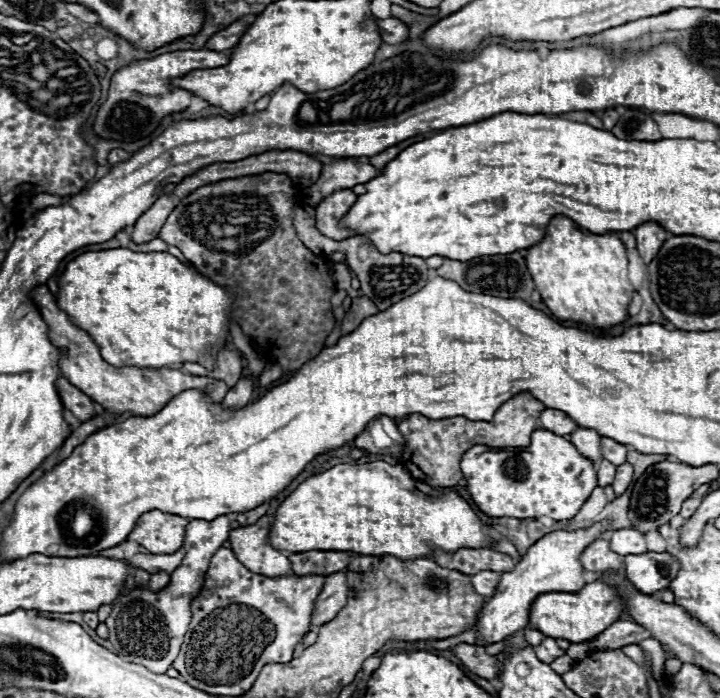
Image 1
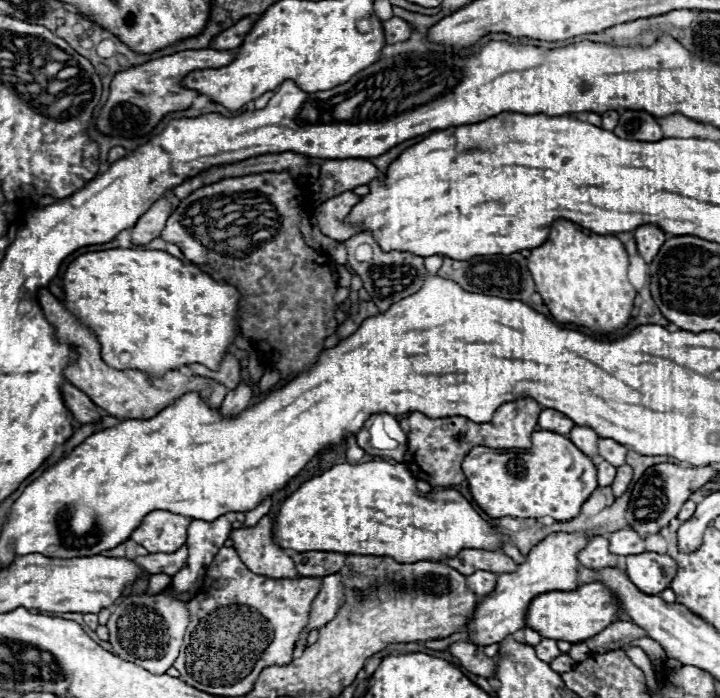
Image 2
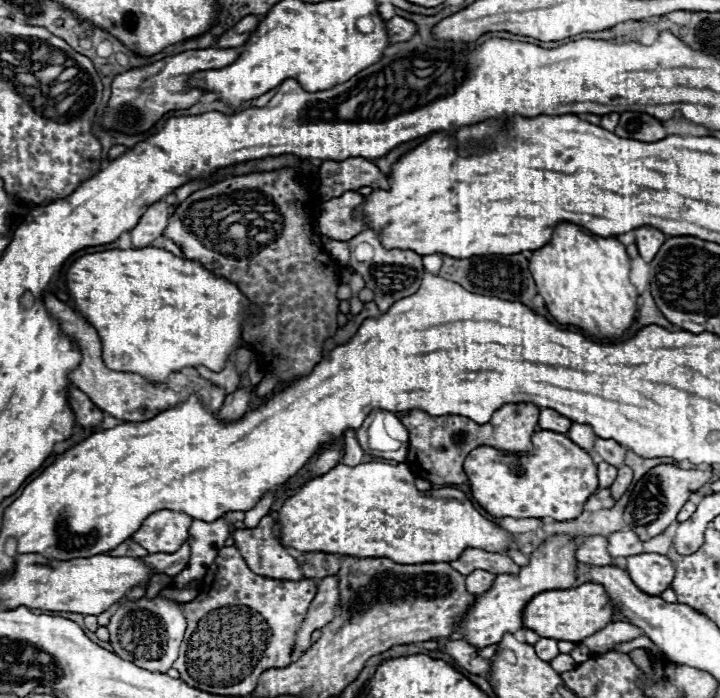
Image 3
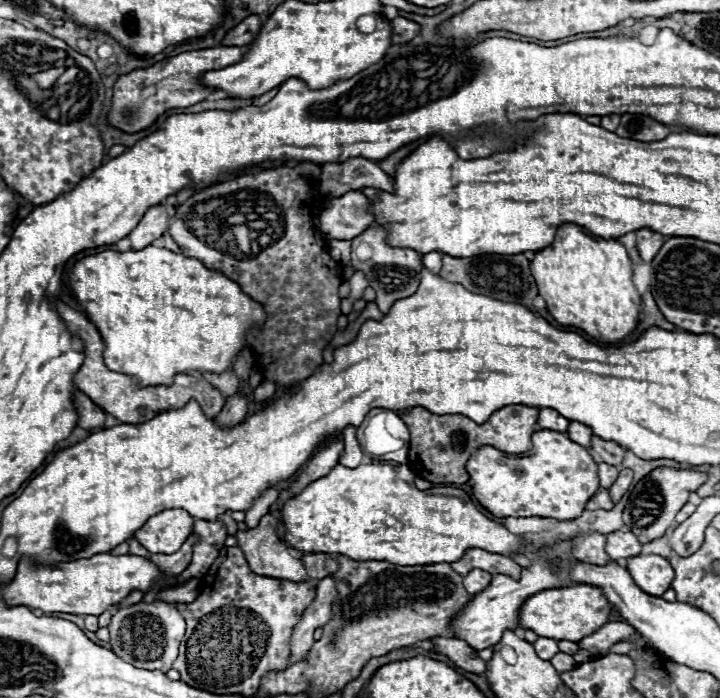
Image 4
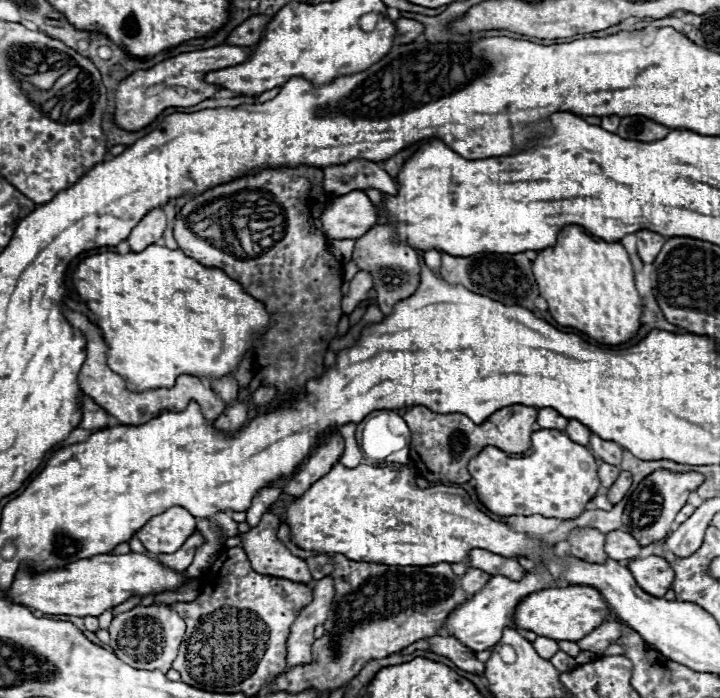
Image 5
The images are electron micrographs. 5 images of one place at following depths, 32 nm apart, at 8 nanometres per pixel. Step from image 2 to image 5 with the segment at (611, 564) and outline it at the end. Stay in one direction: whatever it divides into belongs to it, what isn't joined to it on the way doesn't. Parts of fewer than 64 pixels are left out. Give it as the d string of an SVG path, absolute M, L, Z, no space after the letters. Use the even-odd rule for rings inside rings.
M584 528L584 530L574 530L568 536L570 542L570 556L586 560L586 562L594 562L594 564L602 564L608 560L606 552L604 552L604 540L606 536L594 528Z

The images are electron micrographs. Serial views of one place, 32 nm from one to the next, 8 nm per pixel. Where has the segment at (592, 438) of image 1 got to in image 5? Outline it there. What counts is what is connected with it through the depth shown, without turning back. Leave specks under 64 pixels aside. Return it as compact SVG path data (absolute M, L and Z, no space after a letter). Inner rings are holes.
M570 420L570 422L568 422L568 428L566 428L566 434L568 434L576 444L588 446L592 432L590 432L586 426L582 426L578 420Z

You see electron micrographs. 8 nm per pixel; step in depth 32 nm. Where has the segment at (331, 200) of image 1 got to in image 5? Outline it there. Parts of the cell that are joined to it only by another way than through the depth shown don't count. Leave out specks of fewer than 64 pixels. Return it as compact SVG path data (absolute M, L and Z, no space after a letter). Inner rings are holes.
M348 192L332 200L322 214L322 228L332 240L354 240L376 224L376 208L364 192Z

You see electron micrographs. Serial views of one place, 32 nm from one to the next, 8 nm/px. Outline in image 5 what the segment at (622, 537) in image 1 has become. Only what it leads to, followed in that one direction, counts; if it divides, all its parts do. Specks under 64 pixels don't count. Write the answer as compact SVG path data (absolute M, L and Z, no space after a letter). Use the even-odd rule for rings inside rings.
M614 530L606 534L606 554L612 560L630 560L636 558L642 546L638 546L638 540L630 534L630 532L622 532L622 530Z

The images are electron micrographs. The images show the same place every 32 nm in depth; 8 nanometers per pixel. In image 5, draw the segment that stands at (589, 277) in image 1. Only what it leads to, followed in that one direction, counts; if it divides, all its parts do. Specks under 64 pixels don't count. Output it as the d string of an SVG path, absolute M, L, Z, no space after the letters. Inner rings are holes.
M564 226L556 236L556 244L538 252L532 262L532 272L538 282L540 296L548 302L548 312L560 326L572 326L576 330L582 330L584 334L602 344L624 344L636 336L644 306L634 286L634 270L628 252L620 242L606 242L588 234L580 226Z

